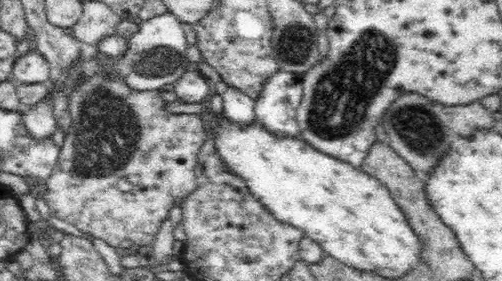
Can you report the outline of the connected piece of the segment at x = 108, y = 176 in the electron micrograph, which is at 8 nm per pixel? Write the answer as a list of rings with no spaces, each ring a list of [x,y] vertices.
[[[100,67],[95,74],[82,78],[70,94],[69,113],[71,113],[73,124],[64,138],[64,144],[60,149],[60,155],[55,168],[53,168],[53,173],[47,178],[45,184],[43,196],[49,207],[50,216],[65,220],[81,232],[89,232],[89,234],[105,240],[107,244],[113,247],[118,246],[123,240],[135,240],[140,246],[153,244],[162,222],[169,218],[169,210],[175,206],[175,202],[185,198],[197,189],[197,156],[200,154],[203,142],[207,139],[207,128],[205,128],[205,124],[203,124],[203,120],[199,118],[199,115],[169,114],[165,110],[166,103],[158,90],[133,91],[129,89],[124,78],[121,78],[114,70],[104,70],[103,67]]]

